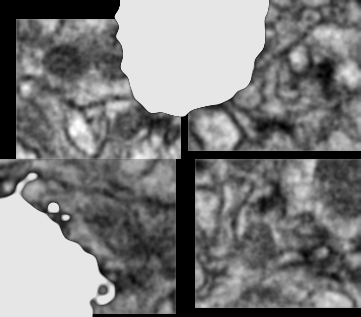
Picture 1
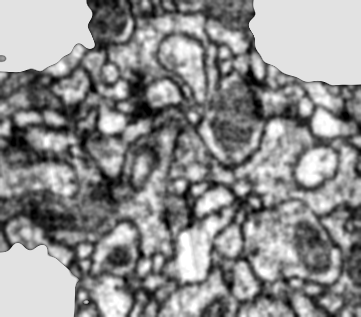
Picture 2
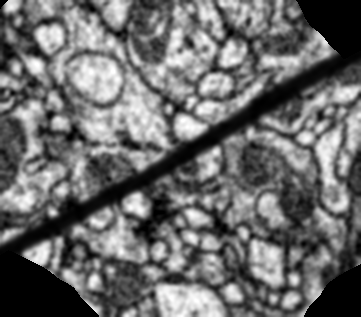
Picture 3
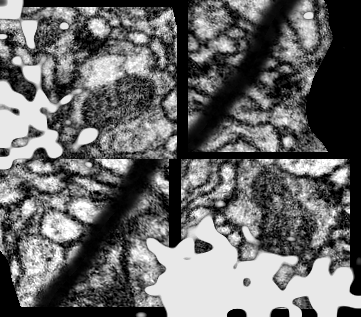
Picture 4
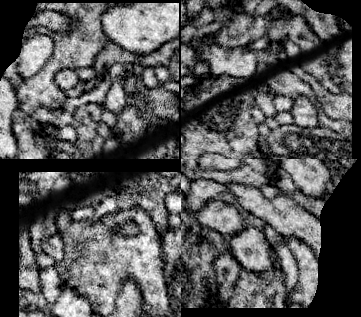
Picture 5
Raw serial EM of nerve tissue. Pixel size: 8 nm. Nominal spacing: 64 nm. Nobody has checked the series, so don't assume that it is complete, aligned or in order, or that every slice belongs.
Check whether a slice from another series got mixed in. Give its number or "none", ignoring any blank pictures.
none

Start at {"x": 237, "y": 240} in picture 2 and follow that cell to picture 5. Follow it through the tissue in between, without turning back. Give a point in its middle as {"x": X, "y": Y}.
{"x": 218, "y": 214}

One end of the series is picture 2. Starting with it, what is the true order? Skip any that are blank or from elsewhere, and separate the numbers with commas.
2, 3, 1, 4, 5

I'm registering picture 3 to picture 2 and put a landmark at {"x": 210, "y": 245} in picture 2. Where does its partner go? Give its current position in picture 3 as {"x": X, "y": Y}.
{"x": 229, "y": 99}

